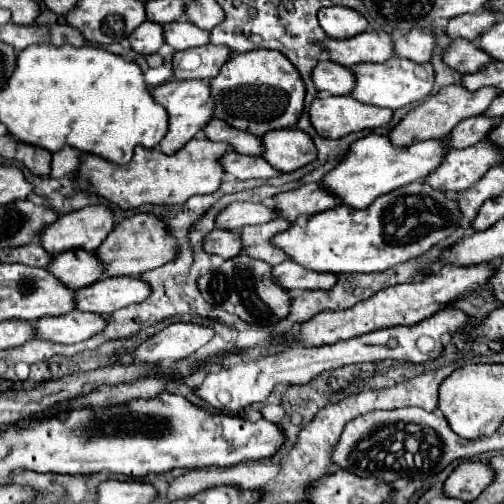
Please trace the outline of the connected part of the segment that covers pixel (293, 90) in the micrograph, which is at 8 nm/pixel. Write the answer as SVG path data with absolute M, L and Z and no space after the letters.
M256 49L230 57L230 61L220 69L218 77L210 81L210 87L212 97L216 99L214 117L258 137L274 129L296 125L304 111L306 87L298 69L290 65L290 59L272 49Z

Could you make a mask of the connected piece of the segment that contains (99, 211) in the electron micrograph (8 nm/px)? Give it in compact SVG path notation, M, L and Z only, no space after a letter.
M90 205L80 211L62 215L56 223L46 227L40 243L48 253L62 253L66 249L96 251L100 243L112 233L116 221L106 205Z

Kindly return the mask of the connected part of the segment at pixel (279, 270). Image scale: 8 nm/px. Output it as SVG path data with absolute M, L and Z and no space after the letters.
M284 261L274 267L274 279L288 291L294 289L332 289L338 277L332 273L310 273L302 269L302 265L294 265L294 261Z

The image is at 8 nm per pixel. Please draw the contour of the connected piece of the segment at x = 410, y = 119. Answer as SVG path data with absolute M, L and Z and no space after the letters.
M448 85L442 87L436 95L428 97L424 103L420 103L418 107L414 107L392 131L390 131L390 139L394 145L414 145L414 141L426 141L426 139L442 139L446 137L460 121L468 119L468 117L476 117L482 115L484 109L490 107L490 103L498 97L500 93L496 89L478 89L478 91L468 91L462 89L462 85Z

